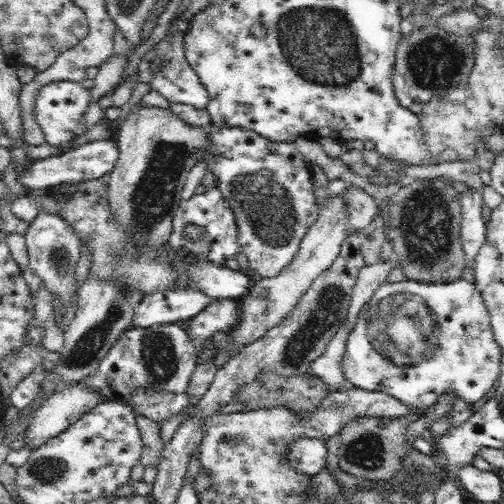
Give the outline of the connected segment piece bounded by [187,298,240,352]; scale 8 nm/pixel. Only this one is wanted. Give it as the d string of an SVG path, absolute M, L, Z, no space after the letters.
M217 298L189 319L188 337L192 339L196 351L200 351L207 338L212 339L216 332L230 333L240 318L239 302L231 298Z

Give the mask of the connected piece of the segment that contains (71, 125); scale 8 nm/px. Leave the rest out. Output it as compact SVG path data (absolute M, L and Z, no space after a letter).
M71 80L54 81L45 84L38 90L33 117L43 130L48 144L66 148L72 140L87 132L88 128L85 128L81 118L88 108L90 99L90 91L81 82Z

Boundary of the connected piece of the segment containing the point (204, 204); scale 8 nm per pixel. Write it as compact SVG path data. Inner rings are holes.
M216 184L204 193L195 194L190 200L182 200L179 210L176 212L176 217L173 219L173 232L169 244L170 249L174 249L174 253L189 253L191 256L201 256L201 258L208 258L208 261L221 266L225 264L227 258L234 258L236 254L243 253L238 234L235 216L229 203L225 202L220 187ZM188 224L200 226L205 231L205 236L198 241L190 241L186 237L186 226Z

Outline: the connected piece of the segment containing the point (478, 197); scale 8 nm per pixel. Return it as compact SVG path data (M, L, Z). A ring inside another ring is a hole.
M469 188L462 196L462 221L460 241L466 260L475 261L480 248L486 242L487 222L482 217L482 209L485 207L483 191Z

